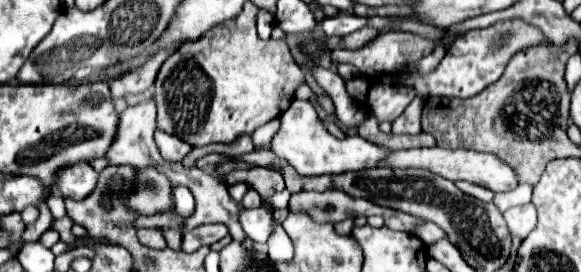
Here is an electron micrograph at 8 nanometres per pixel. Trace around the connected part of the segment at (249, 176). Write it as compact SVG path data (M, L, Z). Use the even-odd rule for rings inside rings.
M248 168L248 170L230 170L222 174L226 184L236 184L236 182L250 182L261 196L262 206L270 212L274 209L267 204L267 199L273 195L276 190L284 188L284 178L268 168Z

